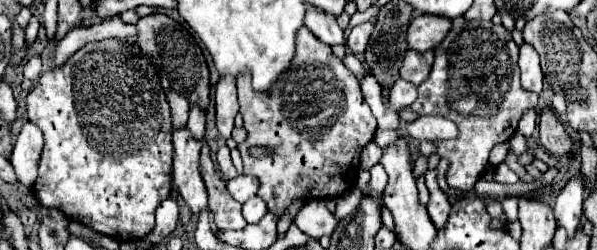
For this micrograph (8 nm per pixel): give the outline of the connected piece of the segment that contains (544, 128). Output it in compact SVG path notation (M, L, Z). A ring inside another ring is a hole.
M551 109L541 111L541 121L539 121L539 143L541 147L551 153L551 155L569 155L573 149L569 133L563 129L561 121L555 117Z

